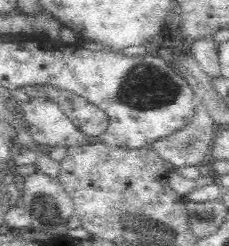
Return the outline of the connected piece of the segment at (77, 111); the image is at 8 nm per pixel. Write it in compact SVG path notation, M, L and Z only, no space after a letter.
M29 86L23 87L23 90L29 95L33 94L51 94L53 98L62 107L67 118L71 119L79 131L88 136L98 136L107 129L108 120L101 111L98 111L93 105L87 104L87 101L79 96L73 96L69 92L54 92L48 87Z

